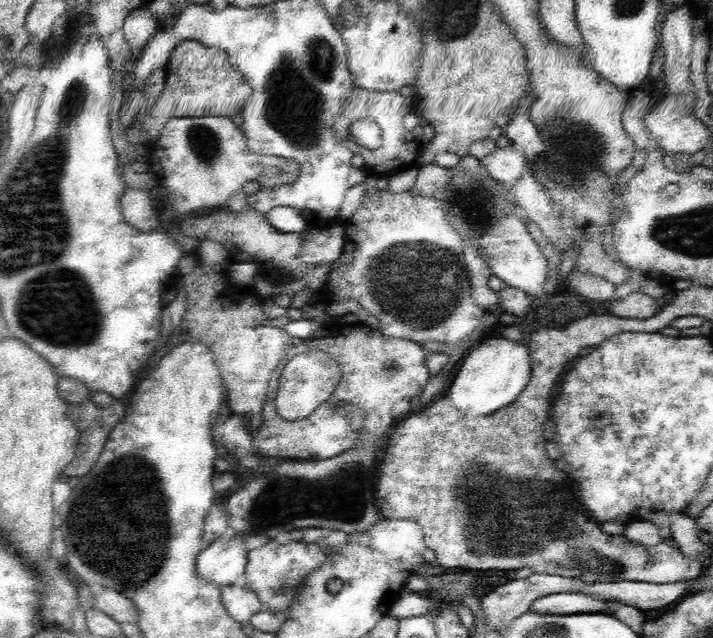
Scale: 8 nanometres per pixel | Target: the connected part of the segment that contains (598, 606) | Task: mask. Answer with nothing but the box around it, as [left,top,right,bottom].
[530,592,608,616]

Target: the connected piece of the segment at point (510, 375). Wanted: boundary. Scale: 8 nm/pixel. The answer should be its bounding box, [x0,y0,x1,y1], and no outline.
[448,334,532,416]

